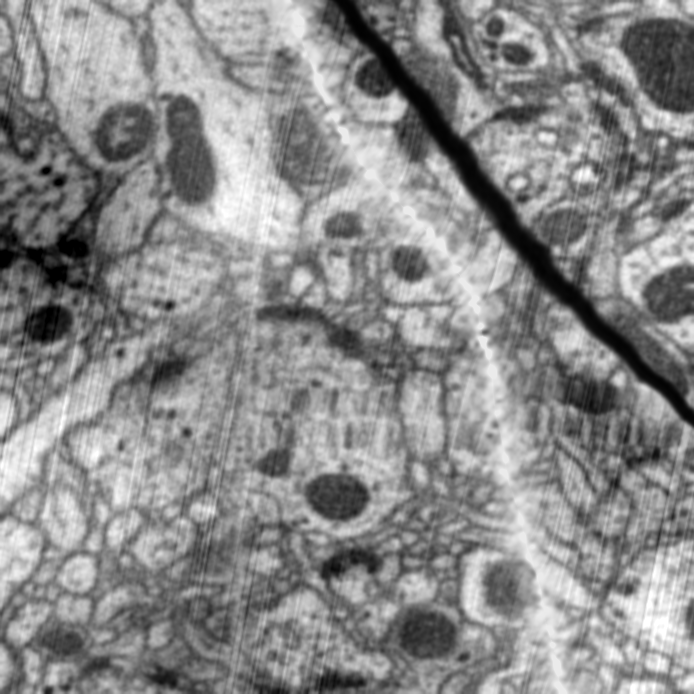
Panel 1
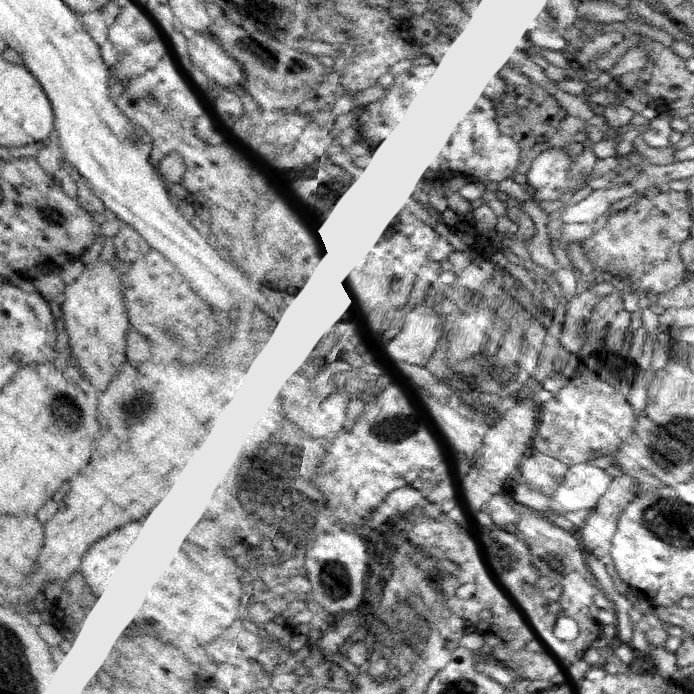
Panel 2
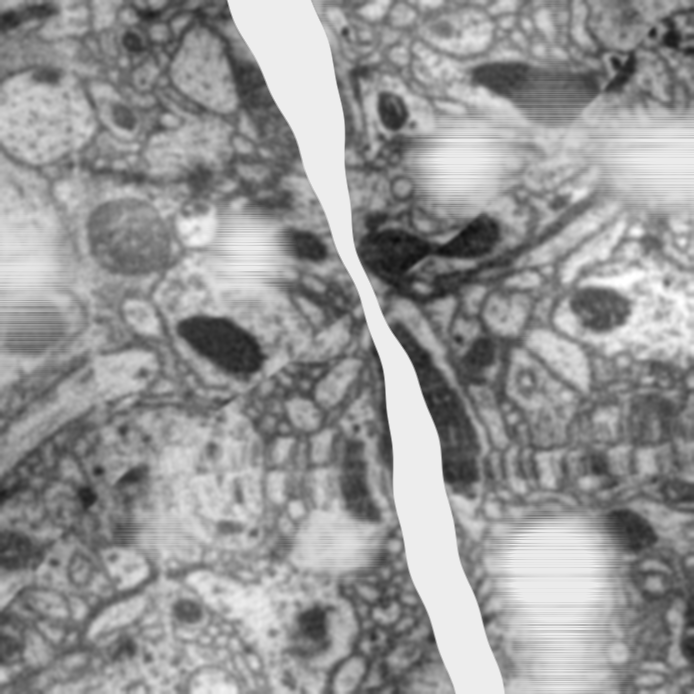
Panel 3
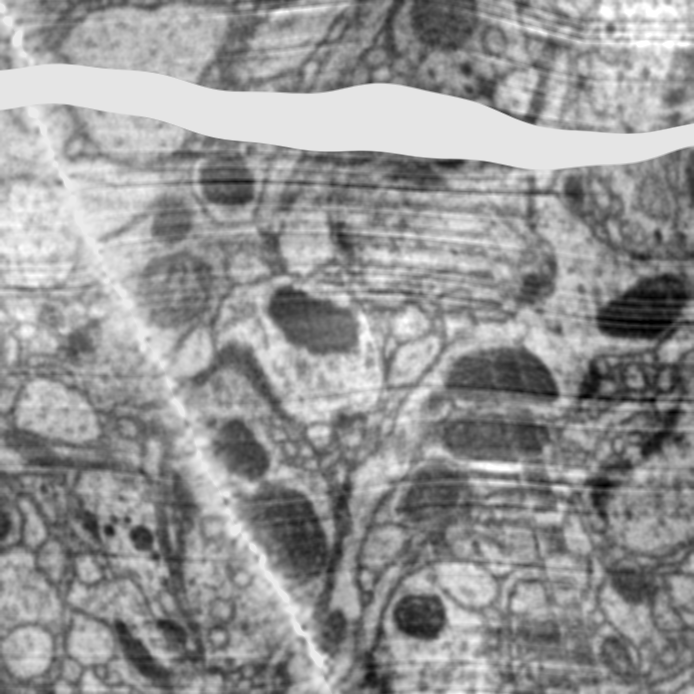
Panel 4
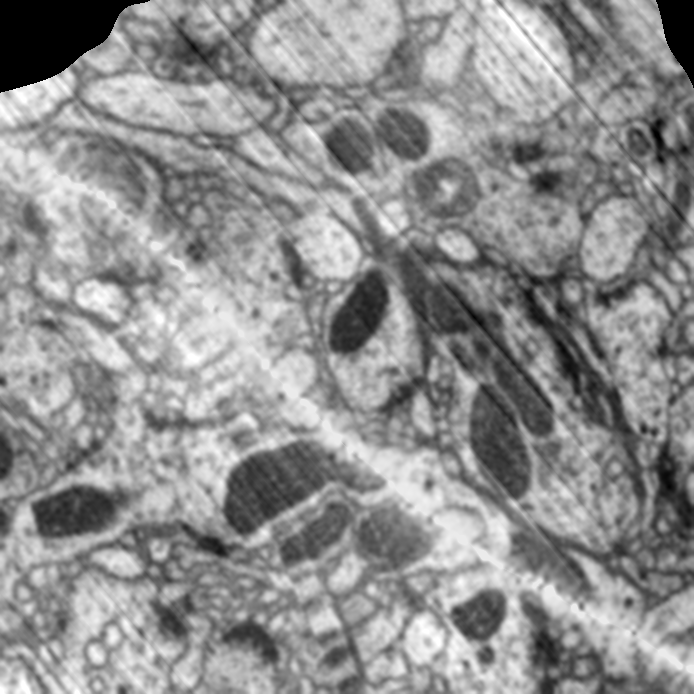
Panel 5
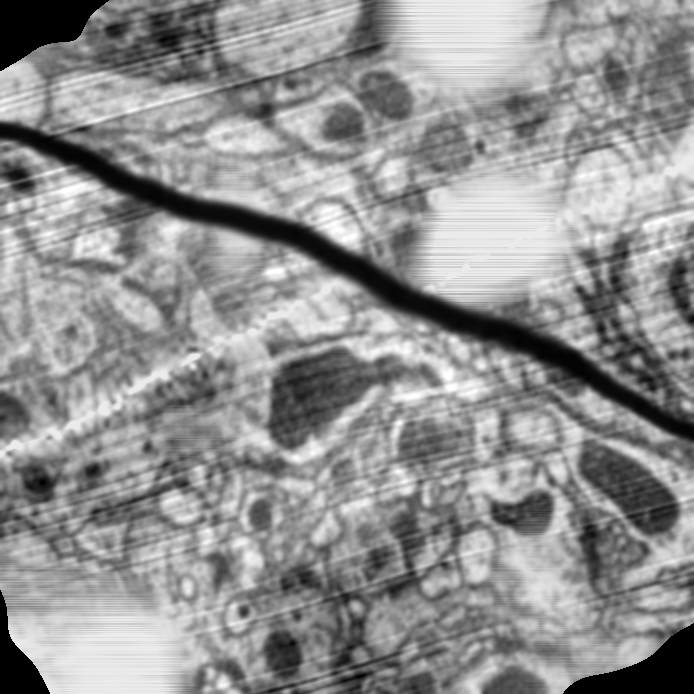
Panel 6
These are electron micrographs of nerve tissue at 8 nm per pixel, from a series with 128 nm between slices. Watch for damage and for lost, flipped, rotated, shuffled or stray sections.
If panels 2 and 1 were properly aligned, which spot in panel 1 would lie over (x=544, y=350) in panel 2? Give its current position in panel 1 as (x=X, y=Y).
(x=532, y=391)

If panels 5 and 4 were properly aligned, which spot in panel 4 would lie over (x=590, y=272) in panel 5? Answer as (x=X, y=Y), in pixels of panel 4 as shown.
(x=106, y=426)

